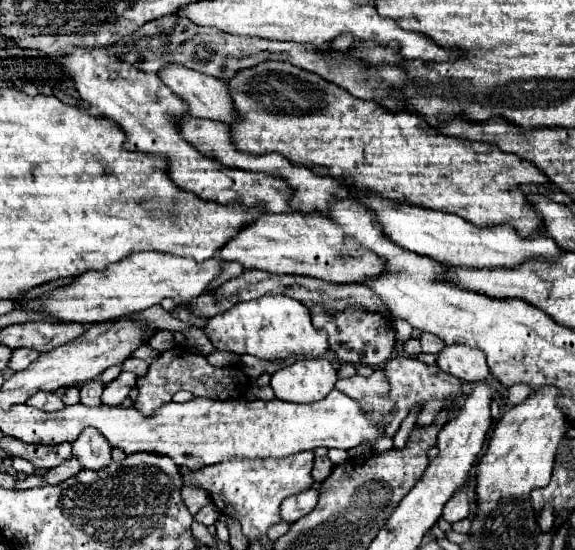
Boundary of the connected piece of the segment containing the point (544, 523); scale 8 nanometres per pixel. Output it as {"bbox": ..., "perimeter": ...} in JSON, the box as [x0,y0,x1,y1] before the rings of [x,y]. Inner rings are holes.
{"bbox":[538,506,554,532],"perimeter":[[[544,506],[538,516],[538,524],[540,524],[542,532],[548,532],[552,528],[552,518],[554,518],[554,510],[550,506]]]}

